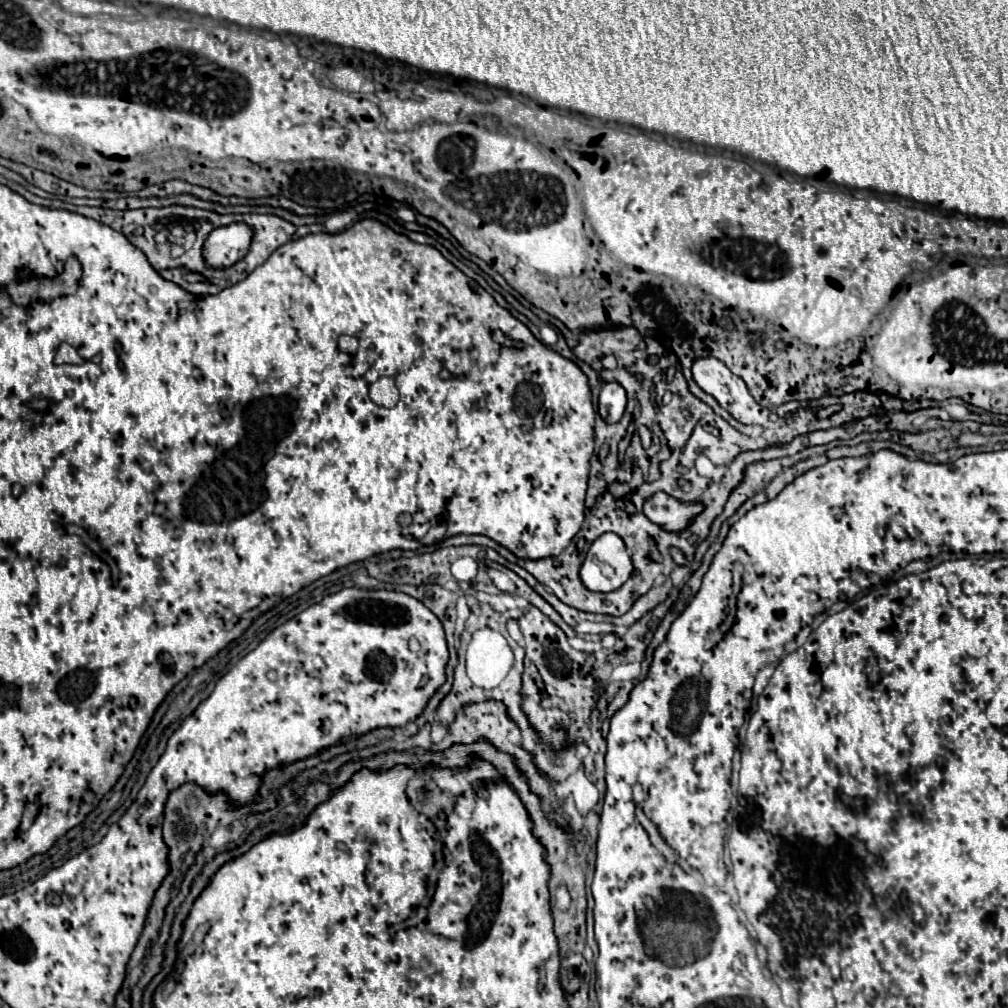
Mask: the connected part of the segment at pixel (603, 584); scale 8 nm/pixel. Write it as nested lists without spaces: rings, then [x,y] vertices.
[[[616,533],[600,535],[580,569],[580,579],[590,591],[616,591],[632,575],[634,565],[624,541]]]

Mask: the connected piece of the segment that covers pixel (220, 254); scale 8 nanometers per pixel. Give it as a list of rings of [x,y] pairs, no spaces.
[[[246,223],[216,227],[202,245],[202,257],[210,269],[228,269],[246,257],[252,237],[254,229]]]

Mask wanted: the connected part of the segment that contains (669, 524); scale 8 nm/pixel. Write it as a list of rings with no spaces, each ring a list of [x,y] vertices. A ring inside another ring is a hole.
[[[654,493],[646,503],[644,503],[644,513],[646,517],[660,525],[666,531],[680,531],[686,525],[686,517],[688,517],[688,525],[704,511],[702,503],[688,503],[688,511],[686,505],[680,503],[678,499],[670,497],[668,493]]]

